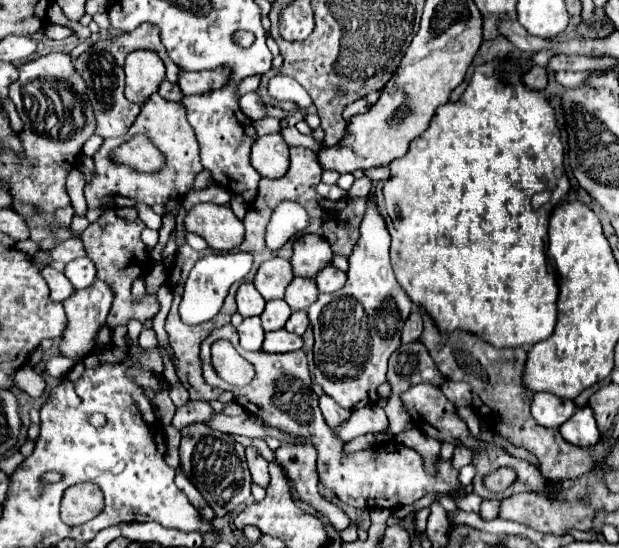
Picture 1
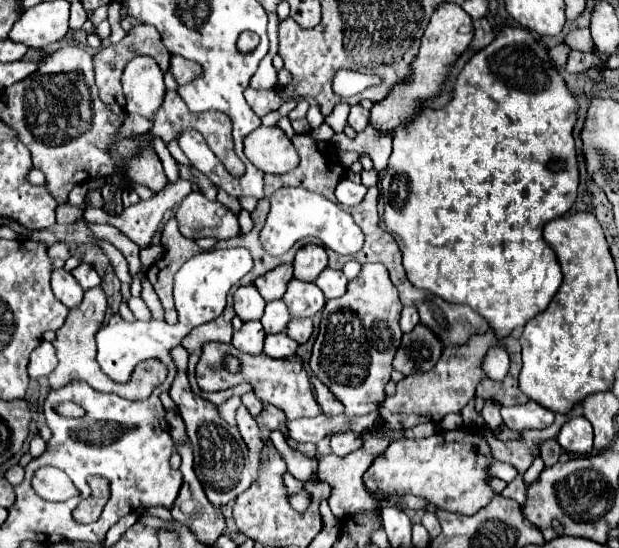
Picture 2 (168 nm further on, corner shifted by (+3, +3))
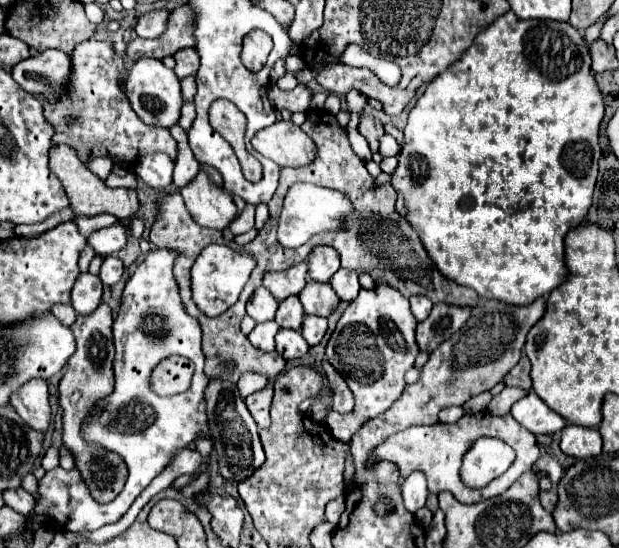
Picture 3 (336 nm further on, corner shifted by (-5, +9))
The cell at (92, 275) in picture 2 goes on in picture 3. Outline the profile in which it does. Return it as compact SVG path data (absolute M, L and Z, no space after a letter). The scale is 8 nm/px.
M107 255L103 259L103 265L101 265L101 271L99 271L99 279L103 285L115 285L123 275L123 263L117 259L117 257L111 257Z

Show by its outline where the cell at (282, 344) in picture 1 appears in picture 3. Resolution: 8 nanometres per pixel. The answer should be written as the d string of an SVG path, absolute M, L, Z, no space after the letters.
M279 329L275 343L277 343L275 351L285 359L297 359L309 351L309 345L303 339L303 335L293 329Z

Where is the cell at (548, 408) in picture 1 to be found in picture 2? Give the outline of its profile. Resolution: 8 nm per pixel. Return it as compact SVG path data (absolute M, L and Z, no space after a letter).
M527 401L525 405L515 407L501 407L503 423L513 431L523 429L545 429L555 421L555 413L549 413L549 409L541 409L535 401Z

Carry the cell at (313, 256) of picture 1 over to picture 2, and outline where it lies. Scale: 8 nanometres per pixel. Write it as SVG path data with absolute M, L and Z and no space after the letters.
M305 245L295 255L295 277L301 281L315 281L327 267L327 253L319 245Z

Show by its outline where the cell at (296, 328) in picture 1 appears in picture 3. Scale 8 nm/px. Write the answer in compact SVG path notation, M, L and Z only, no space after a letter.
M307 315L303 319L303 327L301 327L301 335L307 339L309 345L317 345L323 335L327 331L327 319L325 317L313 317L313 315Z

